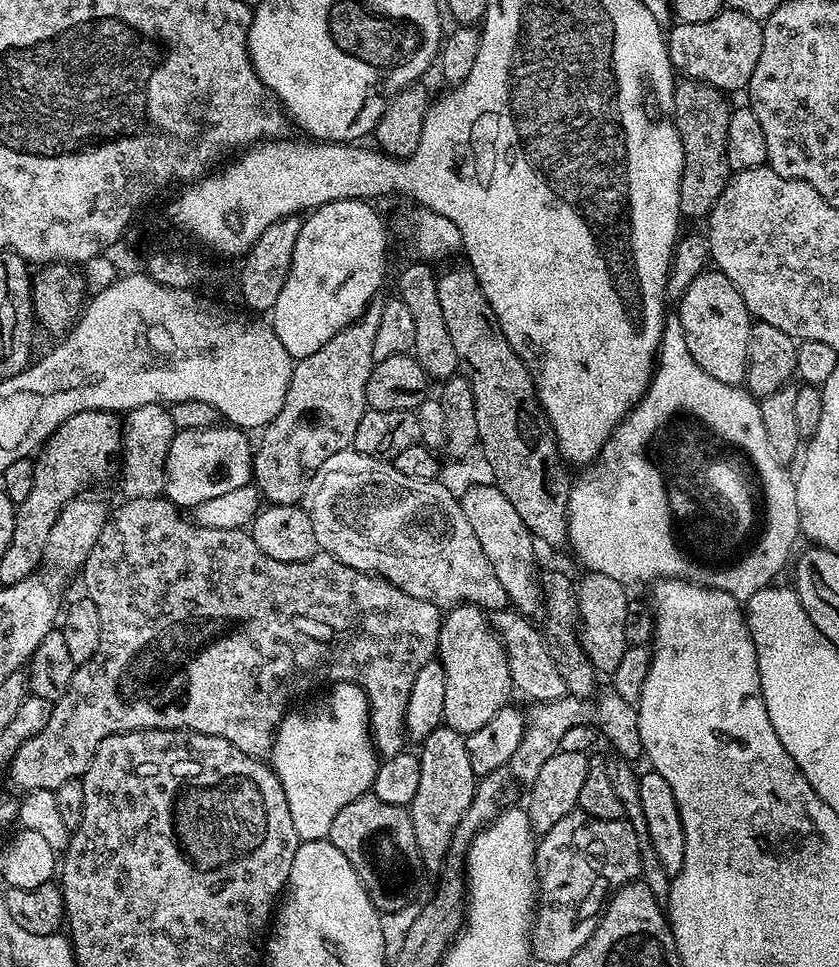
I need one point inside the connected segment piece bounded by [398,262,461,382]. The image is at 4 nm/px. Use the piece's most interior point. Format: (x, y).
(433, 350)

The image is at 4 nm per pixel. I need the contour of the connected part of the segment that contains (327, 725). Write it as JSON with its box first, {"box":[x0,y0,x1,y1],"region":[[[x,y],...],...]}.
{"box":[270,682,378,841],"region":[[[339,682],[333,683],[332,688],[325,696],[320,696],[313,702],[309,708],[300,708],[289,711],[285,715],[284,721],[276,727],[276,737],[272,743],[270,753],[270,767],[275,772],[276,777],[280,780],[282,790],[286,794],[286,802],[290,806],[290,818],[294,818],[294,830],[298,830],[301,841],[305,840],[322,840],[327,837],[330,826],[334,822],[335,816],[338,815],[338,810],[342,810],[342,806],[346,806],[350,802],[354,802],[359,796],[365,795],[371,789],[374,782],[374,774],[376,773],[376,765],[378,763],[378,753],[376,745],[372,743],[372,733],[368,727],[368,696],[360,689],[359,684],[353,682],[350,684],[342,684]]]}

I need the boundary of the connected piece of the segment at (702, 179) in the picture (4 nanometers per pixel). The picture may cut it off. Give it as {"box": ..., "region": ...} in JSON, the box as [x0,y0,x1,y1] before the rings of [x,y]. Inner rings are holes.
{"box":[672,79,733,221],"region":[[[681,79],[672,99],[672,121],[682,142],[684,165],[680,179],[680,215],[703,221],[709,210],[718,202],[722,190],[728,185],[730,169],[726,158],[726,130],[730,130],[733,105],[720,89],[704,84],[701,80]]]}

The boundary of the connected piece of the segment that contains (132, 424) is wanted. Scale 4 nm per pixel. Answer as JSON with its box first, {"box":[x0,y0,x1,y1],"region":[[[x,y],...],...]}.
{"box":[118,404,177,499],"region":[[[163,404],[138,406],[123,417],[122,463],[118,468],[118,476],[120,472],[120,488],[127,499],[154,498],[163,493],[166,454],[170,454],[170,442],[177,431],[168,408]]]}

